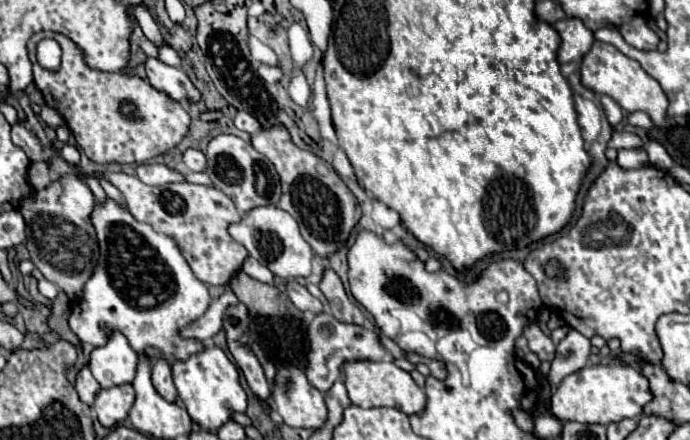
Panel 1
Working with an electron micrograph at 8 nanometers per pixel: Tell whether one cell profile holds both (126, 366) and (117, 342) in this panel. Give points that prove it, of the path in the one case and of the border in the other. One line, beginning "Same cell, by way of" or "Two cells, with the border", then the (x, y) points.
Same cell, by way of (122, 367)

